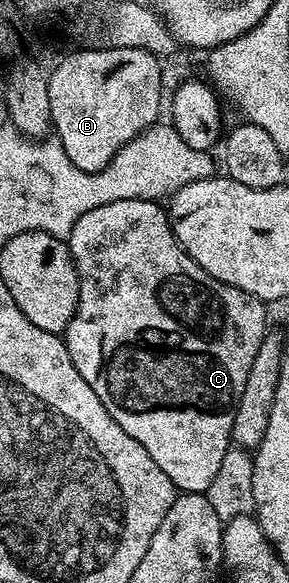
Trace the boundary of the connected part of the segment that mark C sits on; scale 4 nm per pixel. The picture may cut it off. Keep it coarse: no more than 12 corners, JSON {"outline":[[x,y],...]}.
{"outline":[[164,204],[67,238],[63,340],[111,419],[208,494],[267,332]]}

